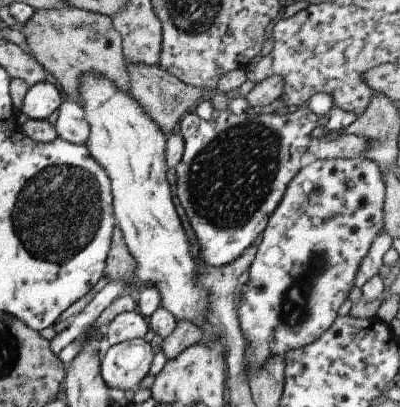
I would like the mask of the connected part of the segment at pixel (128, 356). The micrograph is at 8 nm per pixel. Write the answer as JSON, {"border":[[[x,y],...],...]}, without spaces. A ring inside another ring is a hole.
{"border":[[[143,338],[110,345],[100,362],[100,373],[110,389],[130,391],[150,372],[155,354],[151,343]]]}

